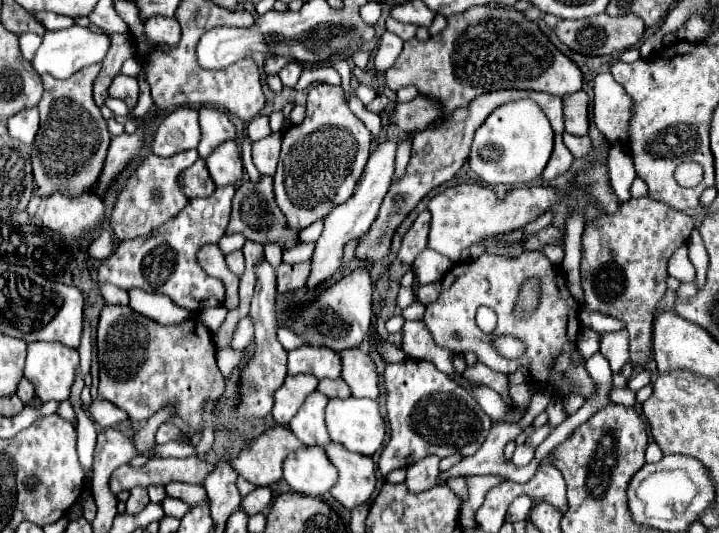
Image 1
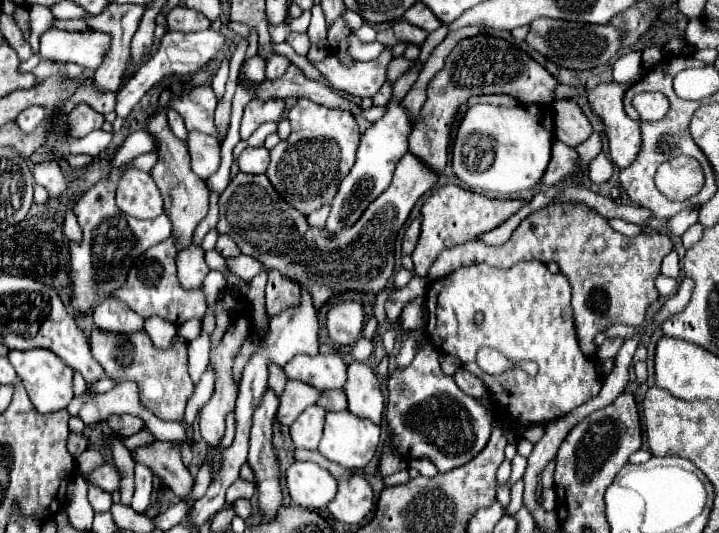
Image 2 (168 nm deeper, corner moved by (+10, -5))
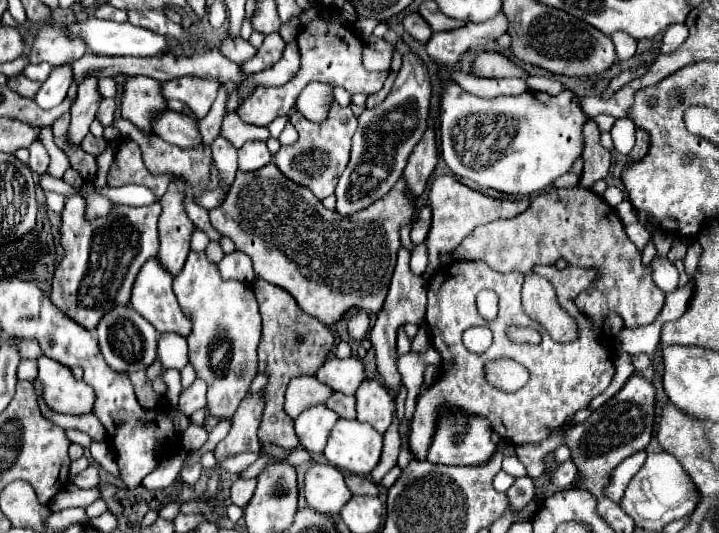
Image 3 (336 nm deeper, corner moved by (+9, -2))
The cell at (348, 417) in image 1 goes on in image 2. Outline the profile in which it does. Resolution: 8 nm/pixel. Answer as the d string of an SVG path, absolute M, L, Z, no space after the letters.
M349 410L327 412L325 430L323 430L323 438L321 438L321 444L319 444L319 452L325 458L341 464L343 468L359 470L359 468L367 466L367 462L375 456L375 450L379 446L379 436L381 436L379 426L375 422L367 420L367 418L359 418L359 416L351 414Z

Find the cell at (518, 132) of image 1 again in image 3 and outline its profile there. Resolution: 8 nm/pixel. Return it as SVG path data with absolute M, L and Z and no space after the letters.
M456 83L444 85L440 97L440 149L446 165L458 175L468 177L482 187L492 187L502 193L530 195L534 191L544 191L560 175L568 173L574 161L582 155L584 139L582 127L588 121L582 111L582 97L570 89L558 95L548 95L542 91L526 91L522 95L500 95L494 99L484 99L464 91Z

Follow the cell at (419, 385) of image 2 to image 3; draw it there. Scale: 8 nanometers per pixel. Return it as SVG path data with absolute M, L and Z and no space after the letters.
M442 419L442 427L438 427L438 435L434 435L434 443L428 451L430 463L442 465L484 465L492 459L496 445L490 439L492 431L484 419Z

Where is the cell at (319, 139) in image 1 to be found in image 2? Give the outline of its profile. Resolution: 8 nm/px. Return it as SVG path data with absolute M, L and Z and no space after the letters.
M301 98L289 110L287 118L291 120L293 132L287 140L281 140L271 150L267 178L289 206L293 206L303 216L309 216L311 212L329 204L337 194L341 180L353 168L361 132L353 116L343 114L341 110L317 106L305 98Z

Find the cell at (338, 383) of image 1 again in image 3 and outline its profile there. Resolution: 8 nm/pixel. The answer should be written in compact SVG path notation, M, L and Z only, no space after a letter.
M334 393L326 401L326 407L330 407L332 411L336 411L344 419L356 419L356 397L342 395L342 393Z

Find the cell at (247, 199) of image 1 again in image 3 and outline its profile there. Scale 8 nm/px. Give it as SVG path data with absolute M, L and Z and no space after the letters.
M268 163L254 173L238 171L224 205L210 211L210 221L220 235L228 235L236 243L238 251L244 251L252 257L256 277L262 277L268 283L286 289L304 313L310 313L324 325L334 325L352 307L364 309L368 313L380 313L400 247L398 229L404 223L410 223L412 209L414 207L410 207L410 199L402 195L400 179L396 189L386 193L370 207L354 215L340 215L338 211L328 211L308 187L292 183L282 175L278 167L274 167L274 163Z

